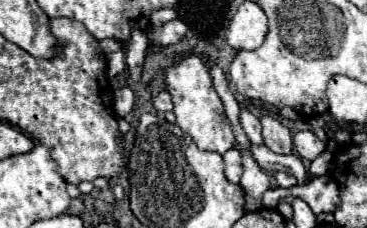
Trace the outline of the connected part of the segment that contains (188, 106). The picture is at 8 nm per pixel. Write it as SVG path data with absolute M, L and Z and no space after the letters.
M187 56L179 64L165 68L163 80L167 84L167 92L171 94L179 128L183 132L187 132L201 150L215 150L219 154L225 154L231 148L239 148L237 138L233 134L233 128L227 120L223 102L217 96L213 82L211 82L211 76L209 76L209 70L201 58Z

